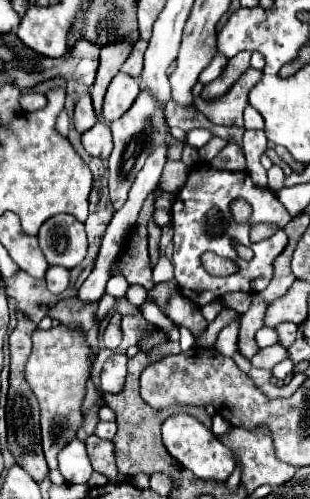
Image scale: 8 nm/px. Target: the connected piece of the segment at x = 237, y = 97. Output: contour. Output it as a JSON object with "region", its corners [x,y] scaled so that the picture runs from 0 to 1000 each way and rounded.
{"region":[[[797,138],[771,162],[739,178],[732,190],[694,202],[655,202],[648,194],[629,198],[629,214],[681,238],[694,251],[784,251],[784,218],[797,214],[797,186],[810,174],[835,166],[848,154],[848,142],[835,138]]]}

